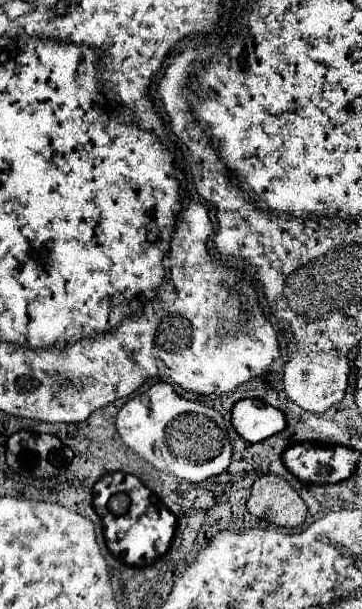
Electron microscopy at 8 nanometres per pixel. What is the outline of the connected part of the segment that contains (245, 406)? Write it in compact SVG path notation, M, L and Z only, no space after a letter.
M240 399L232 409L232 427L248 443L264 441L286 427L284 413L260 399Z

